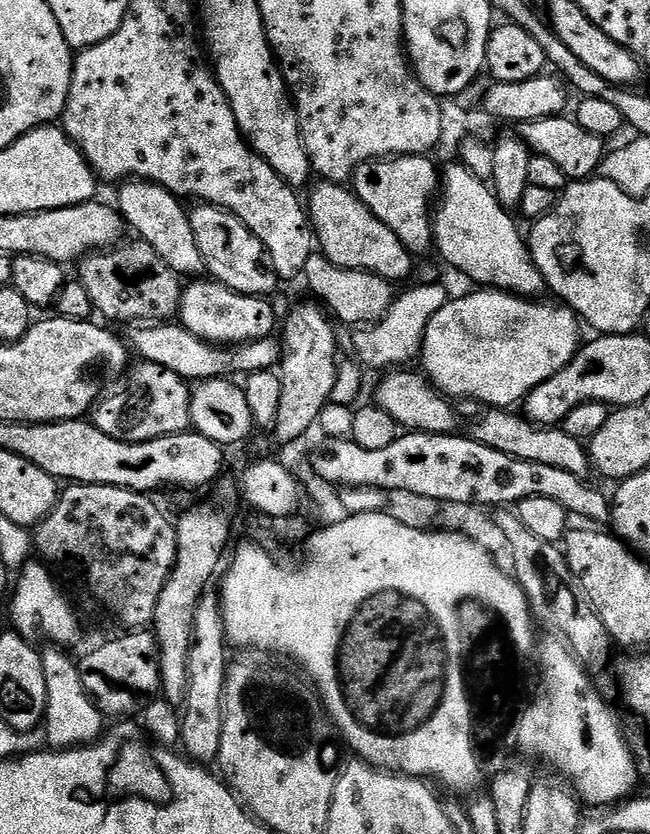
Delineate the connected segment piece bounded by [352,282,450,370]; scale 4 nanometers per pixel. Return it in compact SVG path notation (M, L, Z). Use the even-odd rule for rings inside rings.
M417 283L416 288L409 292L402 291L395 297L389 310L380 320L371 326L361 327L352 336L352 344L356 347L355 359L365 369L384 368L380 370L392 370L397 366L408 366L412 359L421 355L424 346L426 328L430 326L430 320L442 306L446 306L450 299L450 293L443 288L443 283L434 284Z

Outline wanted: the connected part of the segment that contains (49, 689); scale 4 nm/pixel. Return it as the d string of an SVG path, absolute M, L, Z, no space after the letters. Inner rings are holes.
M48 646L40 654L42 670L46 670L46 714L42 727L48 736L48 744L56 750L93 743L100 739L106 728L104 713L96 707L82 682L79 663L64 652L67 651L63 647Z

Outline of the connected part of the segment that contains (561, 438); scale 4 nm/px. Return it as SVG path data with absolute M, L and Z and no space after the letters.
M492 408L485 412L488 413L470 431L471 439L482 446L490 446L490 450L502 450L502 454L510 454L526 462L542 462L542 466L554 466L558 470L566 470L566 474L585 478L593 475L592 458L588 454L585 441L575 440L570 434L566 434L562 426L534 424L527 416L515 416L515 411L503 408Z

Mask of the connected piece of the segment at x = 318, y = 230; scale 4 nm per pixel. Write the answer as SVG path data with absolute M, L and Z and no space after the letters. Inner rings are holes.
M331 182L317 183L312 197L306 200L306 211L311 219L315 239L321 253L338 267L372 272L391 282L404 280L412 272L413 253L356 197L351 187Z

